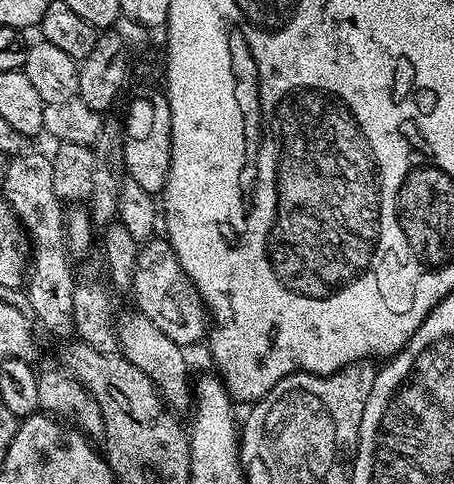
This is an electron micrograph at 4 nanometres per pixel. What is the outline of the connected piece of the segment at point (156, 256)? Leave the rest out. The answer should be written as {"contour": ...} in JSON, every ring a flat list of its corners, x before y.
{"contour":[[152,236,140,245,130,293,135,294,138,313,153,320,153,324,157,324,157,328,161,328,169,340,184,348,190,348,202,338,204,341,209,330,209,311,185,268,181,268,181,260,177,260,177,252,173,252,166,237]]}

